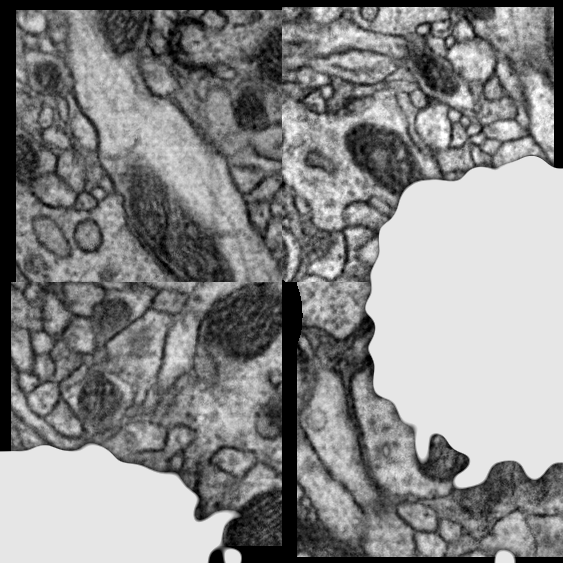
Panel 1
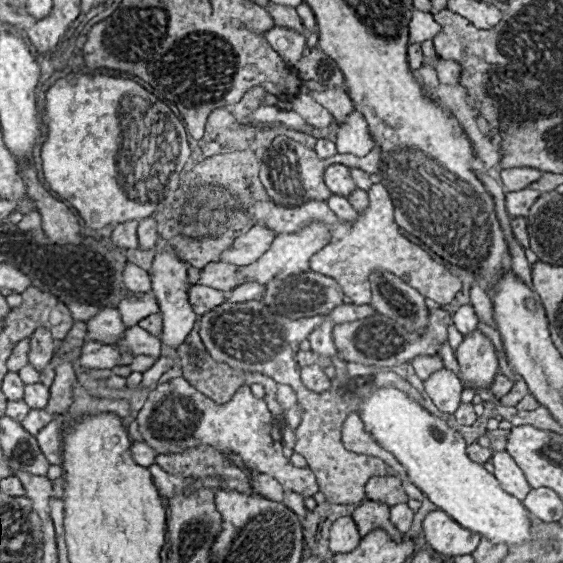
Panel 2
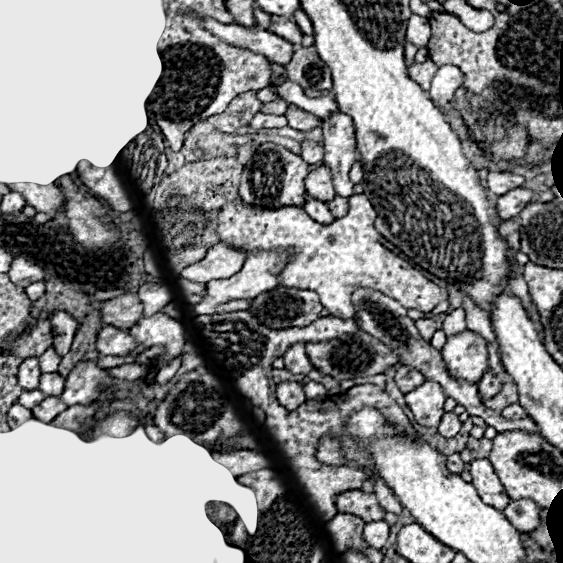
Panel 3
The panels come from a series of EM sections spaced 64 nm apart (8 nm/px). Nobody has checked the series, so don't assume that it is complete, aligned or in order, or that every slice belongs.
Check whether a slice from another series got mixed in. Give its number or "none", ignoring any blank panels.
none

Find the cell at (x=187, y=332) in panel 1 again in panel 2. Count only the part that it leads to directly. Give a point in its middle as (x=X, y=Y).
(x=170, y=286)

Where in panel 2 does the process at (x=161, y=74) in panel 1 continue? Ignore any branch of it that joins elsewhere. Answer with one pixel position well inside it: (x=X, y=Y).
(x=429, y=76)

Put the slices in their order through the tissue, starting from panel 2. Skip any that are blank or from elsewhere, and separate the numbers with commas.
2, 3, 1

